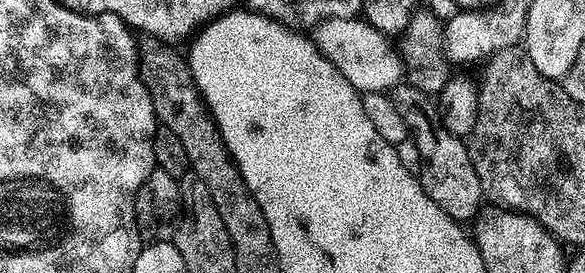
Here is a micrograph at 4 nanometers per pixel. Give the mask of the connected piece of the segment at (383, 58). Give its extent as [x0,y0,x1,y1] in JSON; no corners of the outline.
[311,18,405,92]

